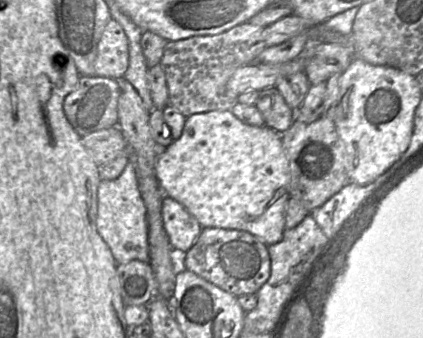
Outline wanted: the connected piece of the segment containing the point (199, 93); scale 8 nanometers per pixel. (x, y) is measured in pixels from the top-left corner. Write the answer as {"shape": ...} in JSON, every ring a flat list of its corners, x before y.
{"shape":[[245,22,217,35,168,41,160,61,168,87,168,104,185,117,208,111,231,110,238,100,226,95,227,83,239,67,257,63,259,54,266,48,264,28]]}

